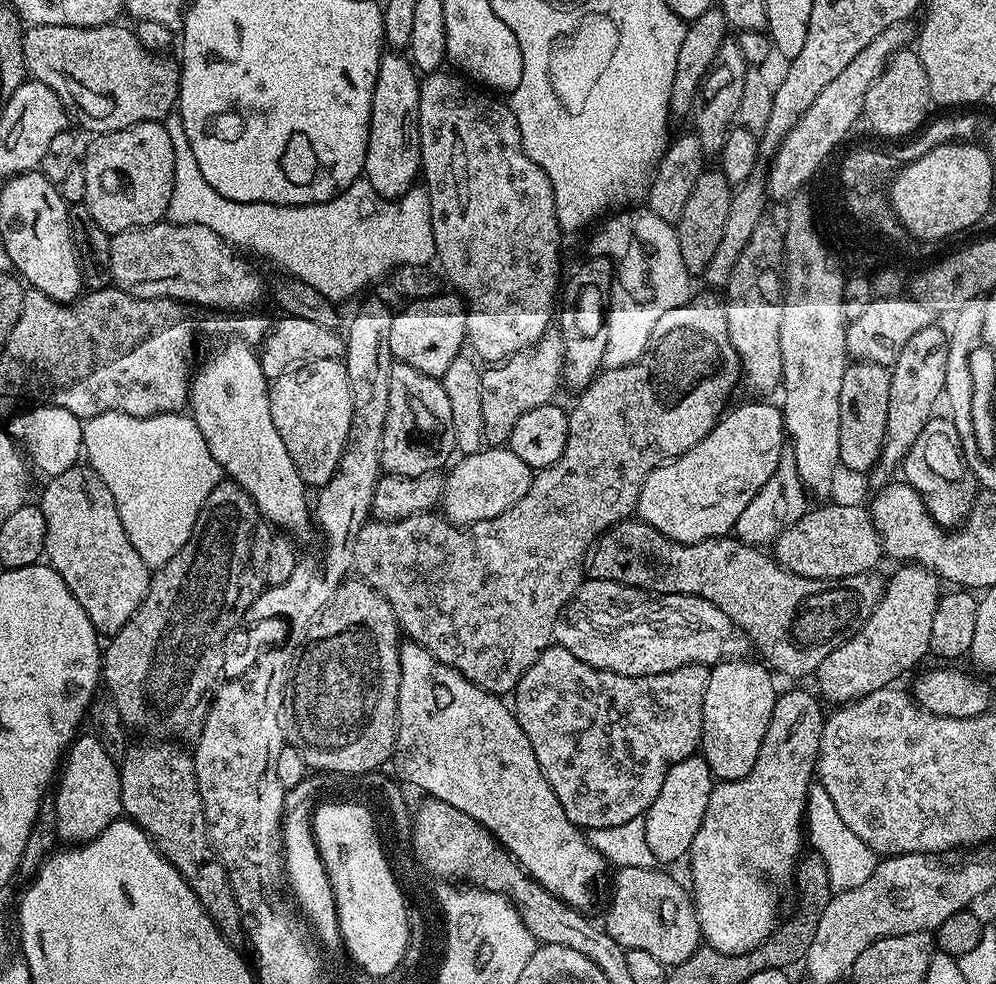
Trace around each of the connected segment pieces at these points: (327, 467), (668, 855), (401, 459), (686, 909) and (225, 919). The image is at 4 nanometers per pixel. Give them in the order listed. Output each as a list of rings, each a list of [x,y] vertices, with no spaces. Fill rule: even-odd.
[[[343,359],[310,360],[298,368],[283,372],[271,381],[270,418],[286,442],[290,458],[294,458],[298,474],[305,485],[318,490],[334,474],[346,446],[346,434],[350,434],[350,378],[346,378]]]
[[[703,755],[688,756],[682,762],[670,766],[666,778],[662,778],[662,790],[658,790],[658,798],[654,798],[643,815],[646,843],[656,862],[661,865],[672,864],[675,860],[683,861],[687,857],[694,842],[694,834],[698,834],[698,826],[702,826],[706,802],[710,802],[713,787],[714,777]]]
[[[393,363],[390,370],[390,406],[386,410],[380,447],[381,469],[390,476],[439,473],[453,459],[456,451],[450,399],[441,381],[422,374],[422,370],[414,370],[414,366]]]
[[[656,866],[620,868],[616,872],[612,901],[608,904],[602,927],[625,950],[646,950],[646,954],[658,958],[658,962],[665,966],[675,966],[686,962],[686,958],[693,956],[701,947],[700,923],[689,889],[659,870],[664,871]]]
[[[148,738],[145,744],[136,744],[119,765],[120,793],[123,815],[140,825],[141,830],[194,890],[206,914],[228,940],[241,939],[240,907],[234,898],[230,878],[222,866],[208,837],[204,821],[204,807],[196,785],[196,771],[189,753],[179,748],[179,743],[168,738]]]

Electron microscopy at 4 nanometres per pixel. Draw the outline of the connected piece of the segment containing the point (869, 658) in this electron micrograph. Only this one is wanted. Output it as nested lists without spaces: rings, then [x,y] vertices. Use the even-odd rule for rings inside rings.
[[[907,562],[901,563],[899,565],[900,568],[896,573],[891,577],[890,575],[886,580],[886,587],[884,589],[884,596],[878,602],[878,606],[876,609],[872,611],[870,614],[870,618],[866,618],[866,622],[856,631],[851,638],[848,639],[842,646],[838,646],[835,650],[833,650],[830,654],[826,654],[826,658],[822,663],[816,667],[814,673],[814,681],[816,680],[816,684],[820,687],[819,695],[823,697],[825,701],[826,699],[832,703],[832,706],[843,706],[845,704],[851,704],[854,700],[861,700],[863,696],[866,694],[874,694],[874,690],[882,690],[883,688],[889,687],[893,682],[899,681],[896,680],[899,678],[903,672],[908,672],[912,667],[915,666],[916,663],[919,662],[920,659],[925,655],[926,657],[930,652],[930,629],[934,626],[934,610],[938,606],[938,602],[940,601],[942,595],[942,581],[936,573],[931,572],[928,568],[923,568],[920,564],[910,564]]]

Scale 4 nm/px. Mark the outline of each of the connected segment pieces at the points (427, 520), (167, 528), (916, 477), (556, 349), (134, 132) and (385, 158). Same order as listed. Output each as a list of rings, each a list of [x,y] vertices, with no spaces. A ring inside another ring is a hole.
[[[697,295],[687,304],[678,306],[674,310],[668,310],[666,314],[662,314],[662,318],[658,318],[658,326],[654,326],[650,345],[652,364],[648,358],[641,358],[621,368],[601,371],[600,375],[593,380],[592,385],[575,397],[576,405],[568,412],[568,441],[566,450],[562,450],[562,458],[558,458],[558,462],[554,462],[549,468],[539,469],[533,475],[530,490],[526,490],[523,498],[514,502],[510,510],[502,510],[498,518],[490,518],[486,522],[478,522],[471,526],[452,524],[435,511],[419,512],[410,518],[401,520],[372,518],[361,526],[358,530],[358,538],[354,538],[352,567],[355,575],[374,590],[378,590],[378,594],[382,594],[386,602],[390,602],[390,610],[394,610],[396,620],[400,623],[401,633],[409,641],[421,644],[423,648],[430,650],[430,654],[434,654],[438,662],[458,670],[467,680],[474,682],[474,686],[482,690],[492,692],[501,698],[507,697],[507,692],[508,695],[515,693],[516,683],[520,681],[522,674],[526,674],[526,670],[530,670],[530,666],[534,666],[534,662],[538,662],[541,654],[553,643],[556,619],[584,583],[586,561],[589,559],[590,549],[599,540],[600,535],[610,531],[615,524],[621,524],[623,520],[629,519],[635,513],[642,486],[655,468],[668,463],[669,460],[675,460],[677,456],[686,454],[686,450],[698,446],[698,442],[702,442],[702,438],[706,438],[706,434],[714,430],[714,426],[729,407],[728,399],[731,398],[736,384],[738,388],[741,383],[740,359],[730,342],[730,334],[726,330],[725,301],[721,297],[719,300],[716,296],[699,296]]]
[[[183,411],[163,412],[157,416],[131,416],[121,412],[98,414],[94,418],[84,421],[83,455],[86,457],[88,467],[95,470],[98,478],[102,478],[102,482],[106,482],[106,490],[110,490],[110,494],[114,494],[114,506],[118,506],[118,518],[122,518],[122,530],[126,530],[126,538],[130,538],[130,546],[134,546],[134,550],[138,550],[138,558],[142,558],[142,562],[146,562],[149,569],[152,570],[161,568],[163,564],[170,562],[170,558],[174,558],[174,554],[178,554],[178,550],[182,550],[182,546],[186,546],[186,542],[192,536],[194,522],[198,522],[198,514],[202,510],[206,498],[210,498],[214,486],[218,486],[222,479],[218,462],[214,462],[214,454],[210,454],[210,446],[206,446],[206,438],[202,438],[202,430],[198,430],[191,415],[185,414]]]
[[[933,415],[926,422],[922,434],[914,438],[902,465],[902,476],[920,494],[934,522],[945,529],[955,529],[971,514],[972,504],[978,495],[976,476],[966,466],[958,430],[954,430],[954,422],[947,415]]]
[[[556,330],[545,332],[531,350],[485,367],[480,373],[483,443],[488,446],[507,445],[510,430],[514,430],[514,422],[518,422],[526,410],[553,403],[555,396],[552,395],[561,391],[563,375],[564,343]]]
[[[147,120],[131,124],[117,132],[97,135],[88,145],[82,161],[86,170],[86,194],[84,203],[92,221],[106,234],[125,232],[131,228],[145,228],[161,223],[168,215],[170,194],[174,190],[174,142],[166,134],[163,123]]]
[[[396,50],[385,51],[379,57],[376,69],[378,78],[374,82],[370,130],[362,176],[382,198],[397,200],[412,189],[415,181],[412,179],[415,176],[417,179],[422,172],[418,118],[421,77],[411,59]]]

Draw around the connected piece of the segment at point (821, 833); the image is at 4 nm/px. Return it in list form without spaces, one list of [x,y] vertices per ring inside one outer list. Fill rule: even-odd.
[[[813,783],[808,789],[808,805],[804,811],[806,821],[806,840],[811,851],[822,858],[824,872],[828,876],[828,887],[833,893],[854,890],[854,886],[862,886],[870,874],[874,874],[878,863],[878,854],[846,822],[842,822],[830,794],[819,783]]]

